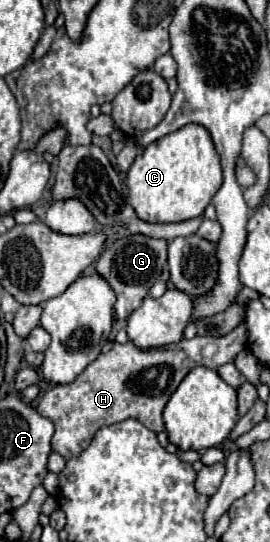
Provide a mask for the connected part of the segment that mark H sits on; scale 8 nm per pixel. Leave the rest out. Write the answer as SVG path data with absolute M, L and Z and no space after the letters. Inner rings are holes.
M246 322L238 324L230 334L220 336L216 340L208 340L208 336L194 336L192 340L182 338L178 344L140 350L132 342L118 344L114 342L106 354L100 354L74 382L70 384L54 384L46 390L38 404L38 412L50 418L56 426L52 436L52 450L62 454L64 458L78 456L92 440L98 428L122 422L126 418L134 418L142 422L152 432L164 430L164 406L170 396L176 392L178 384L184 376L196 366L208 366L218 370L220 366L232 362L238 352L246 350L248 328ZM206 344L214 344L218 348L212 360L204 360L200 350Z

